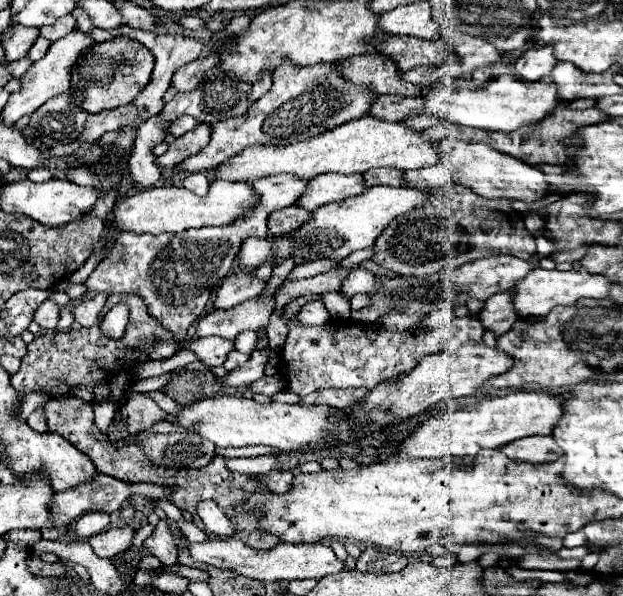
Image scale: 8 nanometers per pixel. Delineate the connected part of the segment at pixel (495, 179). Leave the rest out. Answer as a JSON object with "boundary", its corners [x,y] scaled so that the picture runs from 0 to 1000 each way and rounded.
{"boundary":[[[709,235],[697,242],[706,262],[706,272],[700,279],[671,282],[671,285],[652,285],[652,305],[648,312],[665,312],[677,319],[697,319],[709,315],[722,305],[742,309],[748,315],[758,315],[767,329],[780,332],[815,332],[815,336],[835,336],[835,339],[860,339],[873,329],[880,329],[880,312],[870,305],[870,285],[860,279],[844,275],[841,268],[799,255],[780,242],[748,242],[748,238],[722,238]]]}

